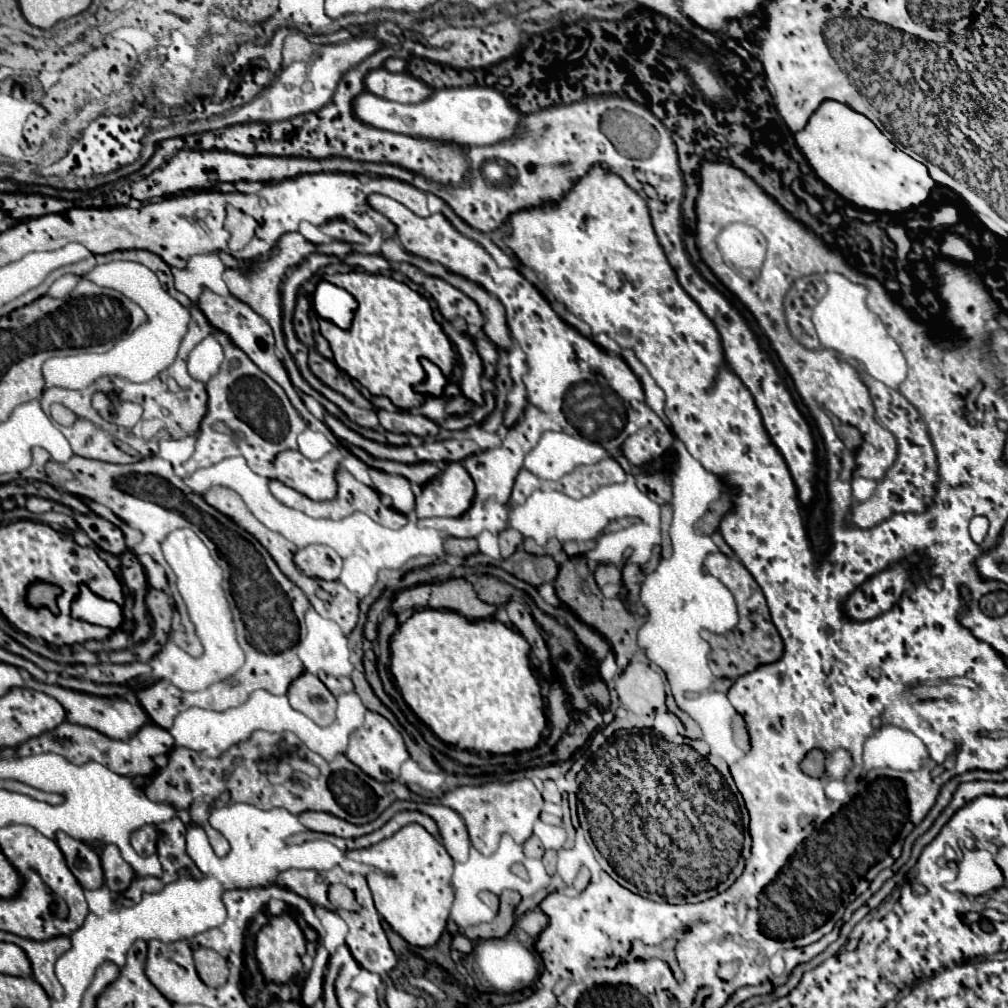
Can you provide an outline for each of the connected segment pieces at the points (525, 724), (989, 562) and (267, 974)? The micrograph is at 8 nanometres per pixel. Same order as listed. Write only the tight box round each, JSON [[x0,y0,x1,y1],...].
[[391,609,547,755],[975,553,1001,581],[255,915,305,985]]

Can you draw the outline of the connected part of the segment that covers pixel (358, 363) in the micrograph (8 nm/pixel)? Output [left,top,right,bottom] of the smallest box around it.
[319,271,455,409]

